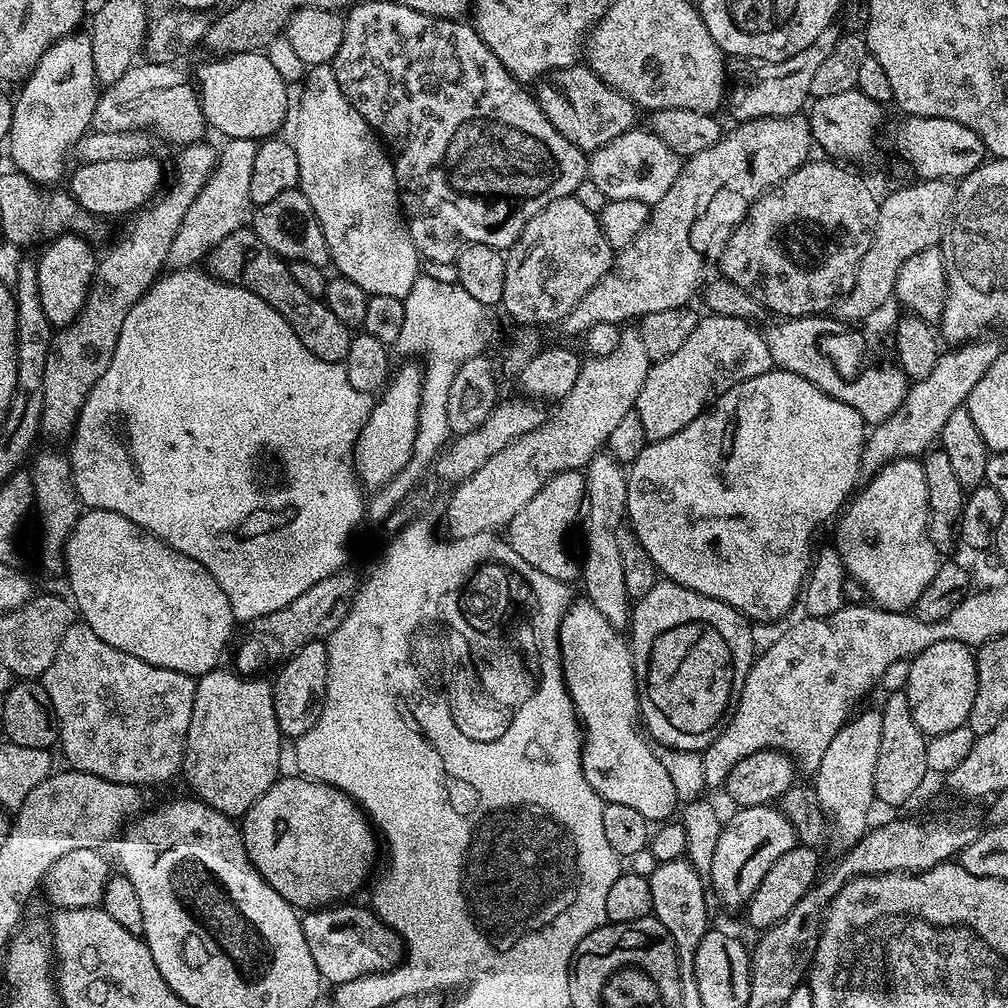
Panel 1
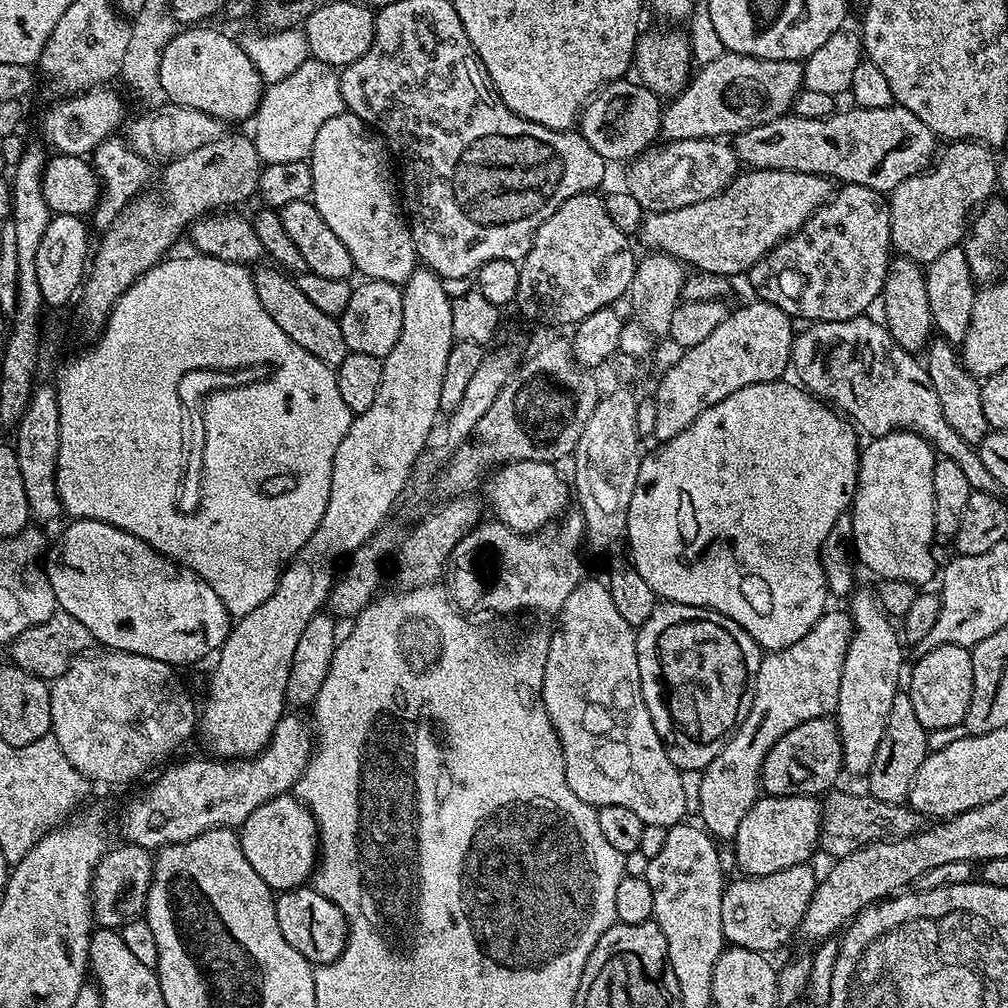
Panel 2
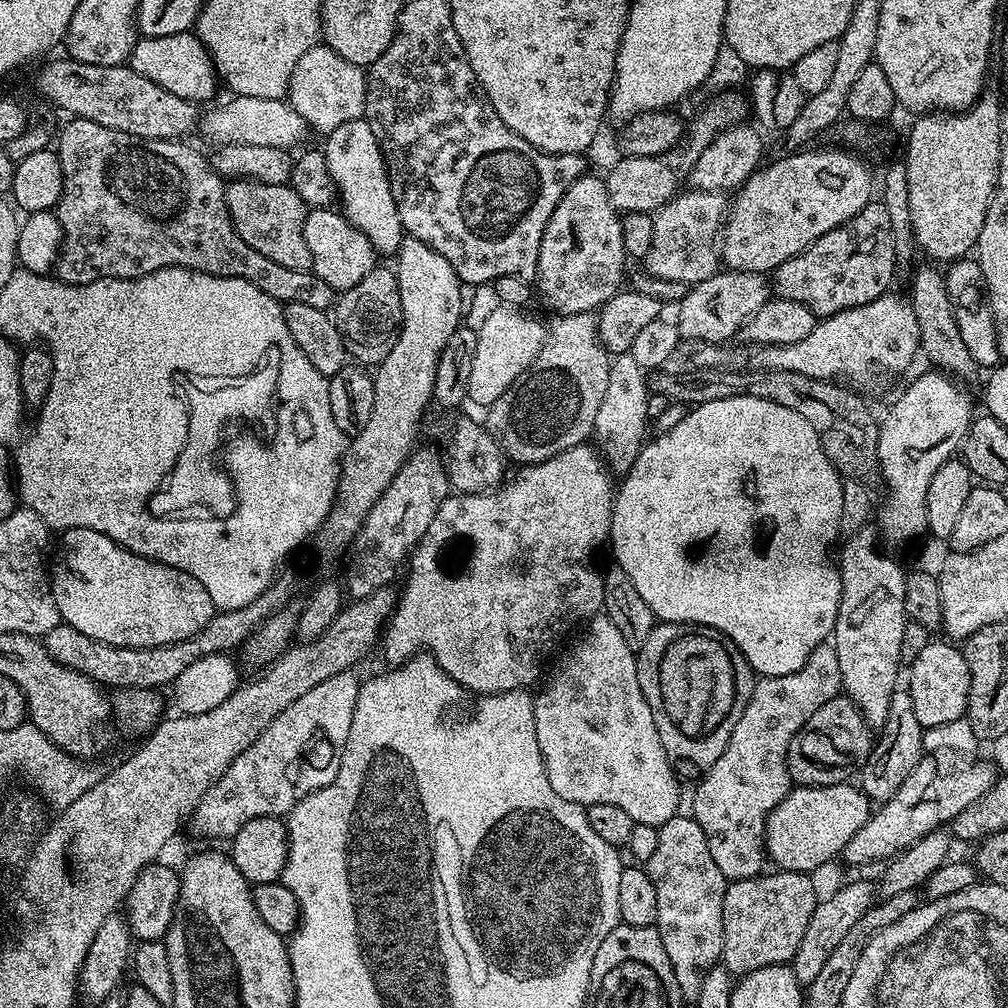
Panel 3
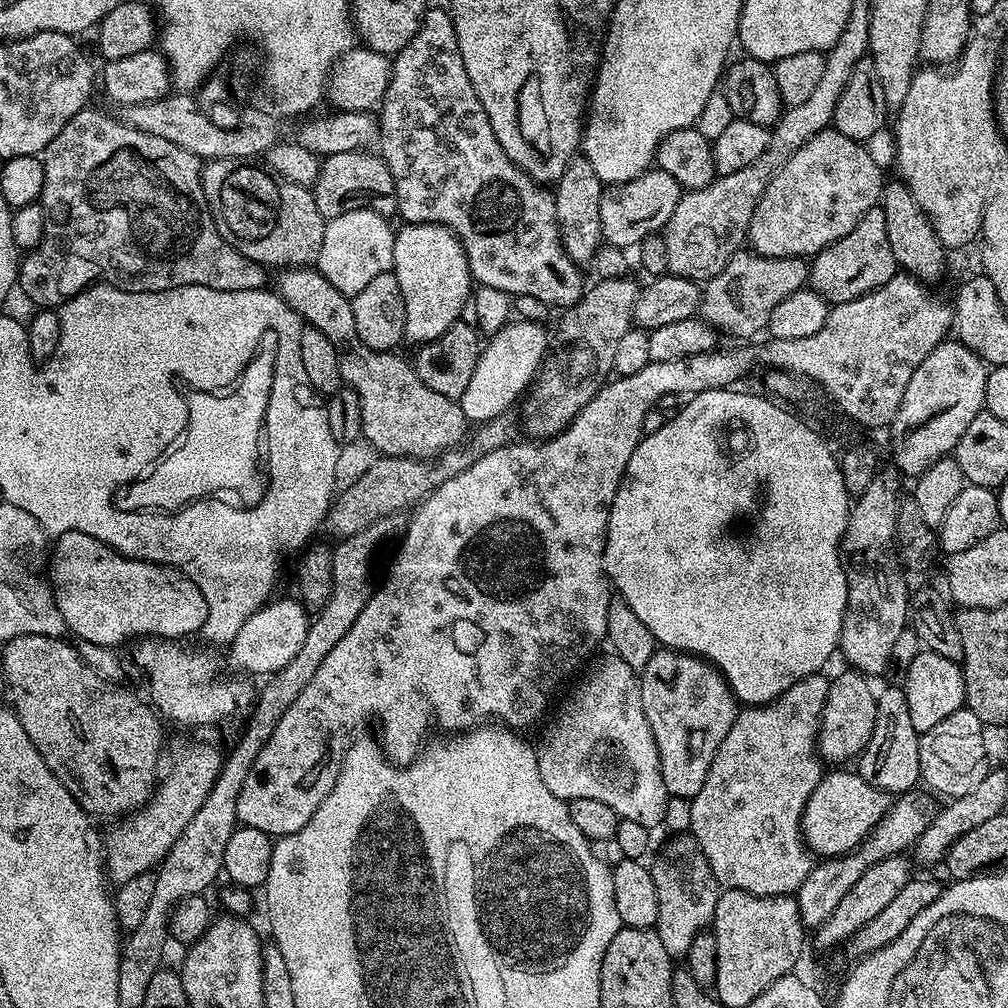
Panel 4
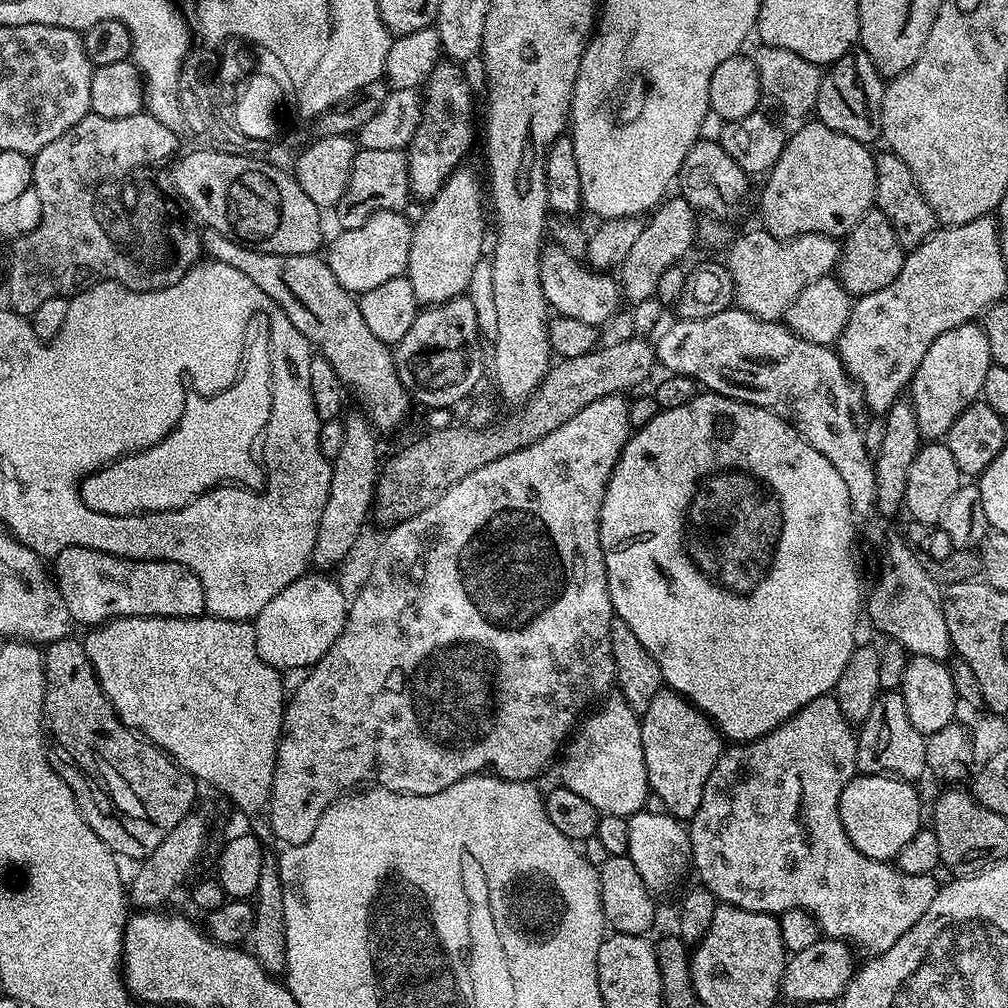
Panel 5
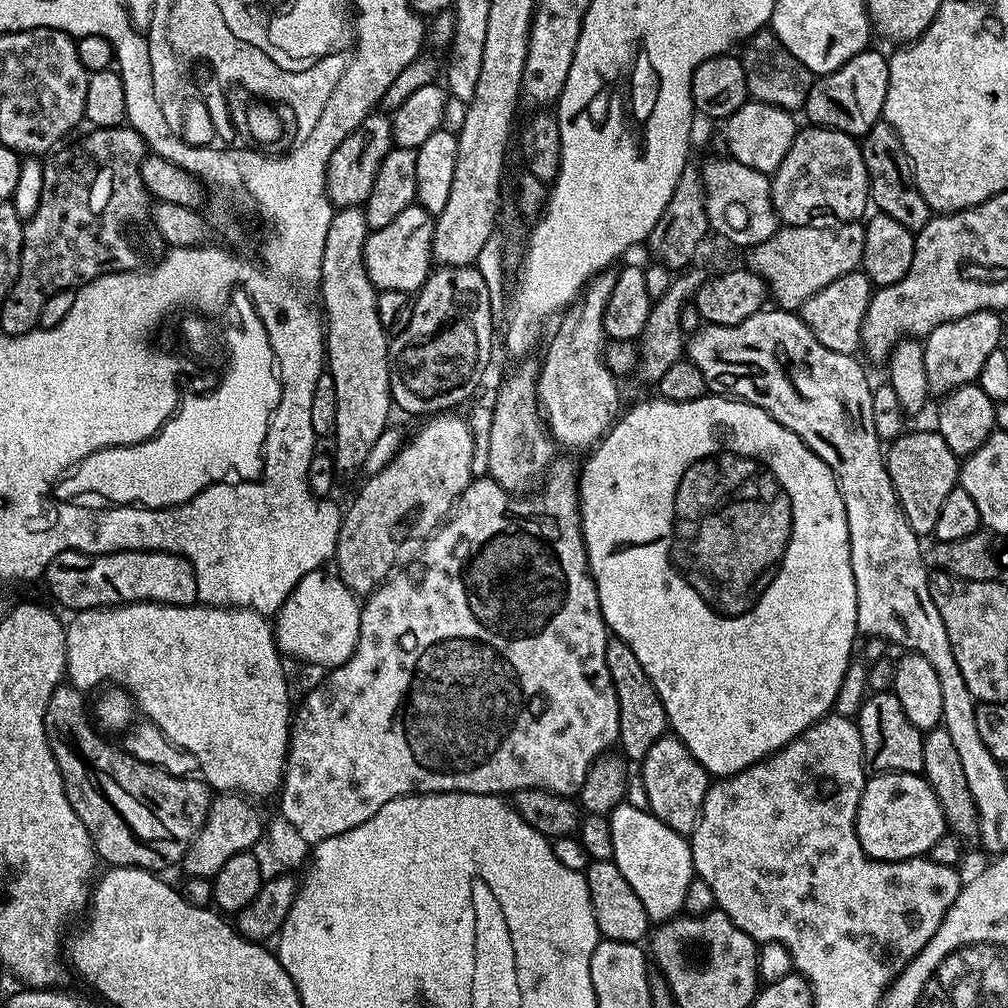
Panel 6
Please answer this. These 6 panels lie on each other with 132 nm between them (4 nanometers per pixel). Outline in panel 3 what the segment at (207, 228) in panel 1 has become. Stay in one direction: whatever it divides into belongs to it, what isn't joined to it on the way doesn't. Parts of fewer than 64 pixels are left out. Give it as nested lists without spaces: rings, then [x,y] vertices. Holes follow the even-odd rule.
[[[317,44],[298,58],[298,66],[294,66],[294,74],[288,80],[286,99],[302,118],[306,118],[309,129],[327,136],[342,123],[363,117],[366,84],[365,71],[359,65],[346,61],[327,45]]]

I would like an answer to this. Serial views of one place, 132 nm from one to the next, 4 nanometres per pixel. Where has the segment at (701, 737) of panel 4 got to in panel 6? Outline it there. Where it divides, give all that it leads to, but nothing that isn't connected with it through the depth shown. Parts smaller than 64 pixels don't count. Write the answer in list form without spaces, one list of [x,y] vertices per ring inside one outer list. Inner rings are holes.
[[[665,734],[650,746],[649,753],[639,765],[638,777],[645,783],[646,796],[649,798],[648,811],[657,816],[671,830],[691,837],[700,820],[702,802],[708,793],[710,777],[707,770],[696,761],[694,754],[686,750],[684,743],[674,735]]]

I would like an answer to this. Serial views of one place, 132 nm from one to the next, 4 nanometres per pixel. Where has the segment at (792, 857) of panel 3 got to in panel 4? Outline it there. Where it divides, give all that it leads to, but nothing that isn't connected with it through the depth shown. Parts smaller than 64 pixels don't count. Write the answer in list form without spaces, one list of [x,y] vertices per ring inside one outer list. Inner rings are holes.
[[[825,771],[818,786],[814,786],[814,794],[810,794],[802,814],[800,831],[804,833],[804,843],[820,858],[845,856],[876,829],[876,824],[887,814],[889,807],[889,793],[870,786],[870,782],[860,777],[859,771]]]

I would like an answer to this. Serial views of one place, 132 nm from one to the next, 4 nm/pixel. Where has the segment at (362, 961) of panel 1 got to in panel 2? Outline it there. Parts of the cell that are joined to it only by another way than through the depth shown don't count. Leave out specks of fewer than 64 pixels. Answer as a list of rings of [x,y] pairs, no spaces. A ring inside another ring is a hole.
[[[301,886],[279,893],[276,896],[276,917],[282,938],[286,938],[286,942],[290,942],[290,946],[294,946],[294,950],[313,966],[334,962],[348,941],[348,923],[342,910],[338,910],[330,898],[318,894],[315,887]]]

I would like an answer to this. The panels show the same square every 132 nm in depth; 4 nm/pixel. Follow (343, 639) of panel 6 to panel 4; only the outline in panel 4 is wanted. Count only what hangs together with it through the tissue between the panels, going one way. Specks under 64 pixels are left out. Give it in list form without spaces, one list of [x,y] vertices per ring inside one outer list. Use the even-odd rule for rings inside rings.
[[[299,599],[276,600],[260,608],[246,622],[242,622],[242,630],[233,638],[230,651],[232,660],[249,677],[260,675],[260,678],[267,678],[272,673],[282,670],[298,650],[302,650],[302,642],[306,642],[306,634],[310,623],[310,613]]]

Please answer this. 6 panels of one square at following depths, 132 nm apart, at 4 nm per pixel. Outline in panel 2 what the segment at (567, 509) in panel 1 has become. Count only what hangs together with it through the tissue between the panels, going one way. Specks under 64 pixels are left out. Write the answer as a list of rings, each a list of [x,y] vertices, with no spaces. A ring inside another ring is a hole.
[[[512,460],[499,465],[483,481],[482,488],[488,491],[488,500],[492,503],[492,512],[497,521],[510,530],[531,536],[543,532],[549,524],[565,515],[570,504],[570,484],[560,477],[559,467],[546,462],[533,460]],[[565,507],[565,508],[564,508]]]

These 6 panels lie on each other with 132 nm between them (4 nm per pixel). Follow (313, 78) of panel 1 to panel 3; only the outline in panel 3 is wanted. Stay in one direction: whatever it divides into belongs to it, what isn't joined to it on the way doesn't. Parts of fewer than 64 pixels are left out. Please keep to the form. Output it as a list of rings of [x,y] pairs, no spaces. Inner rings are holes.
[[[361,118],[342,123],[342,126],[329,133],[323,142],[325,144],[322,145],[322,151],[326,166],[330,170],[330,178],[338,193],[342,215],[354,227],[362,230],[366,238],[370,238],[374,250],[381,257],[391,257],[399,253],[406,233],[398,218],[398,206],[394,202],[394,194],[388,181],[388,168],[384,164],[378,138],[374,138],[374,130],[370,130],[367,120]]]

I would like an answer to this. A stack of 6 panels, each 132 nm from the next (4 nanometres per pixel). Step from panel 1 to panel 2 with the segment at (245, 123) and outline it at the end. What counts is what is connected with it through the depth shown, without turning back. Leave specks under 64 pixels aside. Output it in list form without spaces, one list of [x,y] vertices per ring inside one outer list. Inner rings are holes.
[[[188,26],[176,32],[162,52],[161,90],[166,92],[171,103],[202,110],[202,114],[216,116],[225,122],[244,120],[247,116],[248,119],[255,117],[260,100],[264,97],[266,87],[264,79],[258,74],[254,62],[250,62],[243,43],[239,39],[231,40],[226,33],[219,32],[216,28],[206,27],[210,26]]]

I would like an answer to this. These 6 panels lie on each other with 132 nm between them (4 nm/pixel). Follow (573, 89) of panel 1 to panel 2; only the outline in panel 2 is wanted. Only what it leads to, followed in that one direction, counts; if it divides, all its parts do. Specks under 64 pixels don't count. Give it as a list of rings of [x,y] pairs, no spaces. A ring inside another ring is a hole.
[[[632,78],[615,80],[600,89],[581,112],[578,131],[605,162],[631,162],[657,143],[660,136],[661,97]]]

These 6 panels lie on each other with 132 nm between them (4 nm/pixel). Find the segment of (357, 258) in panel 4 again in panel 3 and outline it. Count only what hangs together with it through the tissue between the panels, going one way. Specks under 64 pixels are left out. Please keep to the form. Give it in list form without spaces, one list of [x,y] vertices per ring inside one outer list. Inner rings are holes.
[[[309,208],[306,222],[302,226],[302,238],[306,238],[306,246],[310,249],[311,271],[335,290],[358,286],[358,282],[362,282],[362,278],[366,278],[370,270],[378,267],[378,253],[374,250],[370,238],[366,238],[362,230],[358,230],[344,215],[332,208]]]

